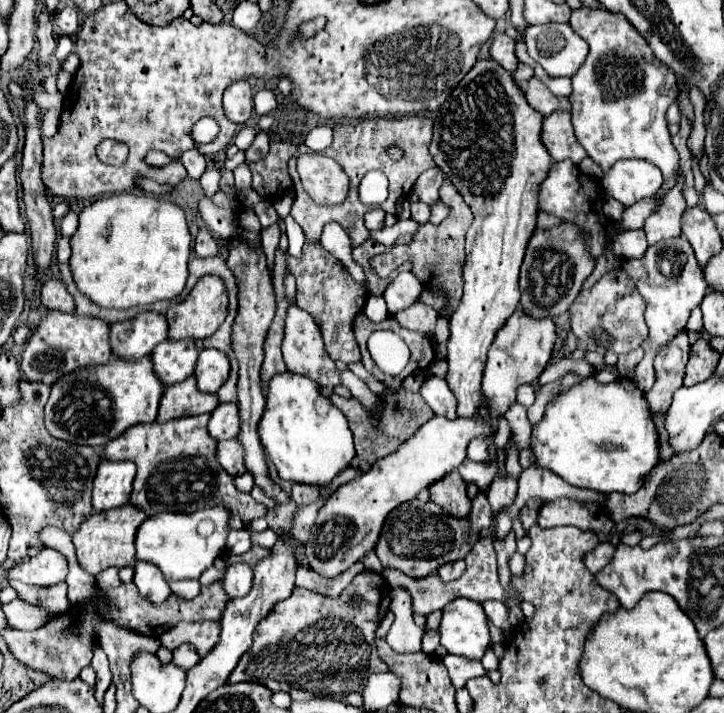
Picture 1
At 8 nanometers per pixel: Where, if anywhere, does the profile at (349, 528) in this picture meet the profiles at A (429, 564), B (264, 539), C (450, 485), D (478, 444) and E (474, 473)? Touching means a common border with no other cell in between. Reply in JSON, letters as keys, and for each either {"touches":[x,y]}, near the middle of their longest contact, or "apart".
{"A":{"touches":[387,515]},"B":"apart","C":{"touches":[440,477]},"D":{"touches":[470,441]},"E":{"touches":[461,463]}}

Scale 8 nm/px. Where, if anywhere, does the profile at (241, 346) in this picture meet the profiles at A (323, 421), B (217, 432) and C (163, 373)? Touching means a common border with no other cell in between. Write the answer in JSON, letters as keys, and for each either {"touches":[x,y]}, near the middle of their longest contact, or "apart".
{"A":{"touches":[257,427]},"B":{"touches":[239,419]},"C":"apart"}

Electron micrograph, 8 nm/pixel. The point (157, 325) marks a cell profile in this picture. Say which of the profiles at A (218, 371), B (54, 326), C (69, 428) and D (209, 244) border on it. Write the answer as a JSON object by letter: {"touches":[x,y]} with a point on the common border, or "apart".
{"A":"apart","B":{"touches":[109,341]},"C":{"touches":[129,361]},"D":"apart"}

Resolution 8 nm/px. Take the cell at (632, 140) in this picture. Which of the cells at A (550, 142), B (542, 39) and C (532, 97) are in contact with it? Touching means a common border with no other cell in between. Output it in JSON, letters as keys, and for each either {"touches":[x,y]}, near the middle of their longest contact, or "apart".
{"A":{"touches":[576,136]},"B":{"touches":[585,42]},"C":{"touches":[570,104]}}

